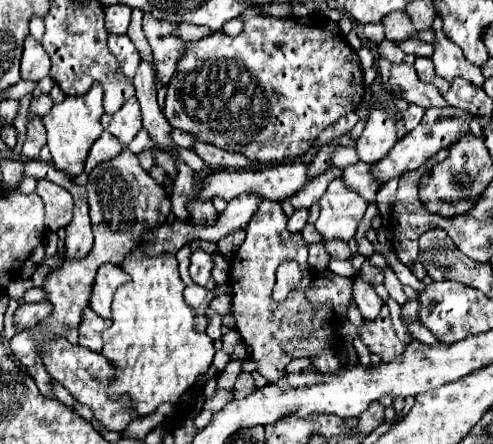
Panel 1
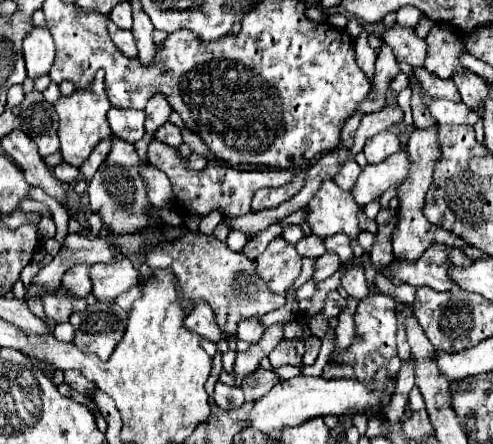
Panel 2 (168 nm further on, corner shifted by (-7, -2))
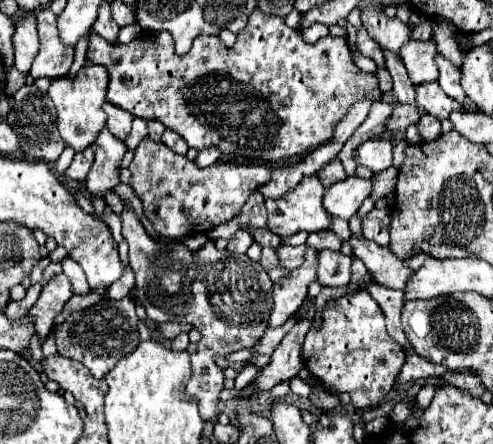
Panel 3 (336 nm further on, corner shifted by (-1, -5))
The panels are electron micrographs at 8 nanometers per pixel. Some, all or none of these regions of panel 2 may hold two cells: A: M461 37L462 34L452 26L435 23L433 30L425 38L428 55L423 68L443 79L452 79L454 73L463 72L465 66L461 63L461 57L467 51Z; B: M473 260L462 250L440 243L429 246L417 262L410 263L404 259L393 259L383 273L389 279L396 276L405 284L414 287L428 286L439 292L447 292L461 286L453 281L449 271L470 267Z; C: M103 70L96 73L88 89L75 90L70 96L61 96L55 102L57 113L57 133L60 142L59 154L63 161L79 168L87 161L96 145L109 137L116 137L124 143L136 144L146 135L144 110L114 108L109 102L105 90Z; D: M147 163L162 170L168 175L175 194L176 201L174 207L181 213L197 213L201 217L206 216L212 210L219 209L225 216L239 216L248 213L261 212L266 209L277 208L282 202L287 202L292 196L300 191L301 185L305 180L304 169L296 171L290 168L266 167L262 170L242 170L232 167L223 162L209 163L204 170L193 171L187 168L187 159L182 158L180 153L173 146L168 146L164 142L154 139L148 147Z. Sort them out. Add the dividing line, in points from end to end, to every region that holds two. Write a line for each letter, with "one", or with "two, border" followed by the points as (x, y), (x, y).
A: one
B: one
C: two, border (112, 106), (107, 111), (106, 119), (113, 136)
D: two, border (296, 171), (292, 181), (285, 185), (260, 187), (252, 196), (250, 202), (251, 210)

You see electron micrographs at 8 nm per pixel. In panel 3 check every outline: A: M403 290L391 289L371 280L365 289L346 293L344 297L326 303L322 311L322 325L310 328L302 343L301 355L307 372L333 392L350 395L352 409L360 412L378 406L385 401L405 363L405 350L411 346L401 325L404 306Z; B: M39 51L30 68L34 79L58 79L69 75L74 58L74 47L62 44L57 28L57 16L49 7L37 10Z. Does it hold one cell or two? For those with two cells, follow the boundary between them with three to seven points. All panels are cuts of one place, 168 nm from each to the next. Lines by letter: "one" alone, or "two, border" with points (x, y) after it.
A: two, border (364, 290), (378, 305), (384, 318), (386, 331), (405, 349)
B: one

